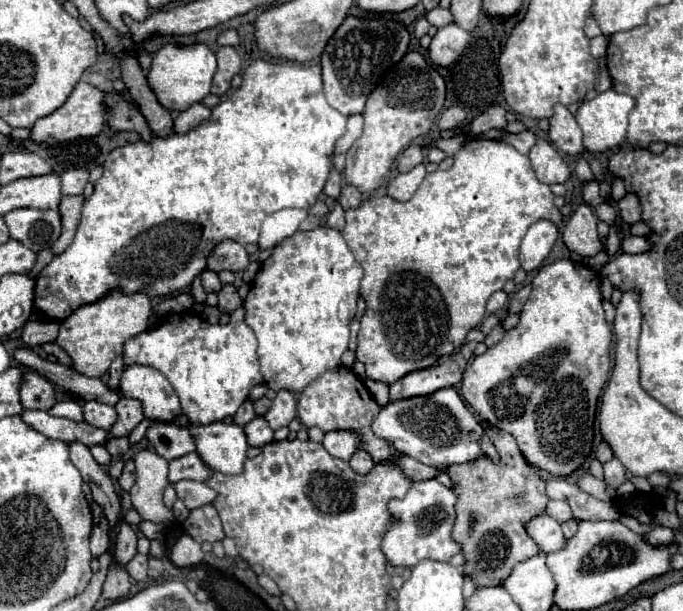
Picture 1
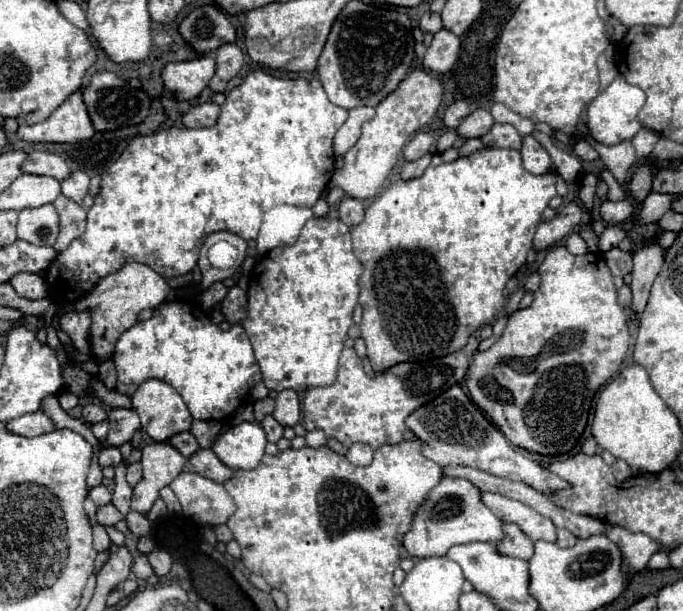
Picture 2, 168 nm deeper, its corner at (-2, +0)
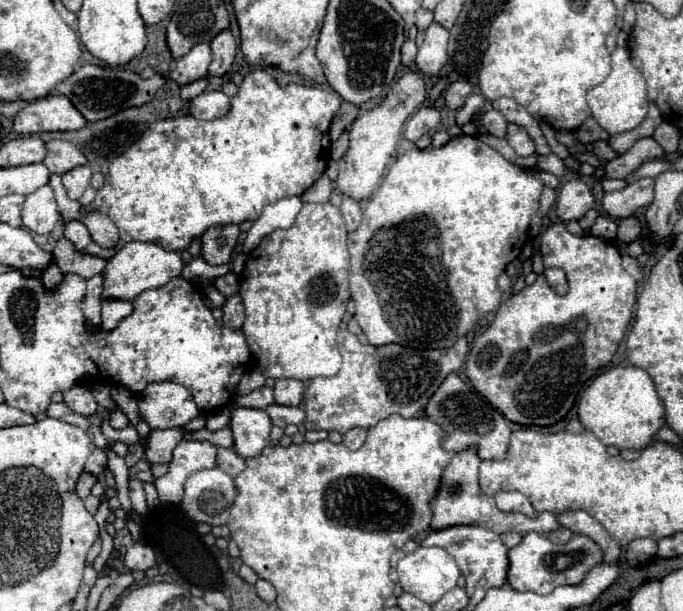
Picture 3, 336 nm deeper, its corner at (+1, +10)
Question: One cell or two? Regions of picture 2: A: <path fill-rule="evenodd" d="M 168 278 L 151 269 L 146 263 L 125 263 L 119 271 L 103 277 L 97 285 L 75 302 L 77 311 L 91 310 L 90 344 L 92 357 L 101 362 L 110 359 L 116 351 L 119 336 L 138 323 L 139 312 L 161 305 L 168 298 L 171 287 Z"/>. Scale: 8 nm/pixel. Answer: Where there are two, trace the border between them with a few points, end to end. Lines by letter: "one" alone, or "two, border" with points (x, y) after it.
A: one

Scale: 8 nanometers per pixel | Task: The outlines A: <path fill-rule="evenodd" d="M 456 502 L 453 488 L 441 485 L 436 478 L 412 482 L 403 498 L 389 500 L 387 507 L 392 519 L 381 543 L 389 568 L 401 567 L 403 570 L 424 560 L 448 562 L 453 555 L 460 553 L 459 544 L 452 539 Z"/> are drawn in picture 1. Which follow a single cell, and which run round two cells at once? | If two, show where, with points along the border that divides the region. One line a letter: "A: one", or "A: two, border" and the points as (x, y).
A: one

